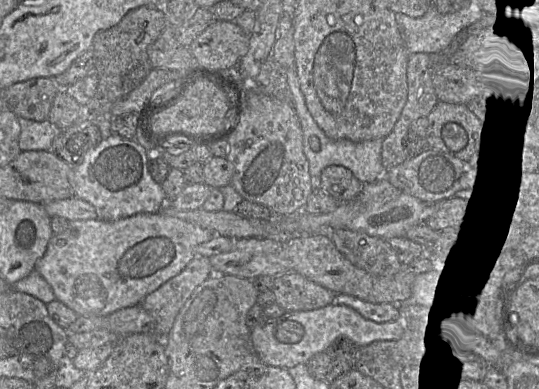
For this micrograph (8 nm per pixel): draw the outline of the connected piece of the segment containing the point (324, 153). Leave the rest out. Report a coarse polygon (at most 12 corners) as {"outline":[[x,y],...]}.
{"outline":[[295,68],[286,70],[304,136],[312,187],[344,166],[362,183],[386,177],[383,139],[326,136],[311,115]]}

